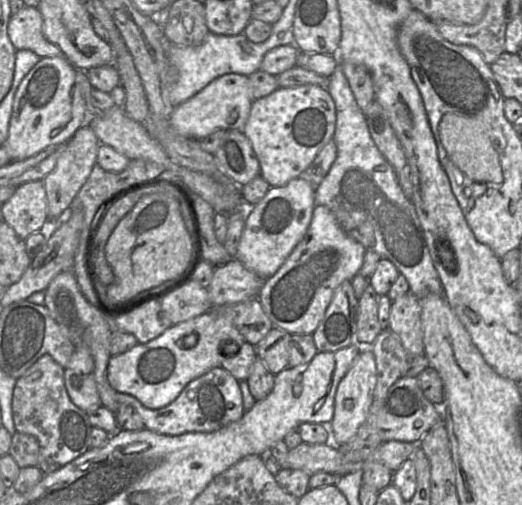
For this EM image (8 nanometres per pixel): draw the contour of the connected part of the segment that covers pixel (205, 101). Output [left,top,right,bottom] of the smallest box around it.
[170,73,252,140]

